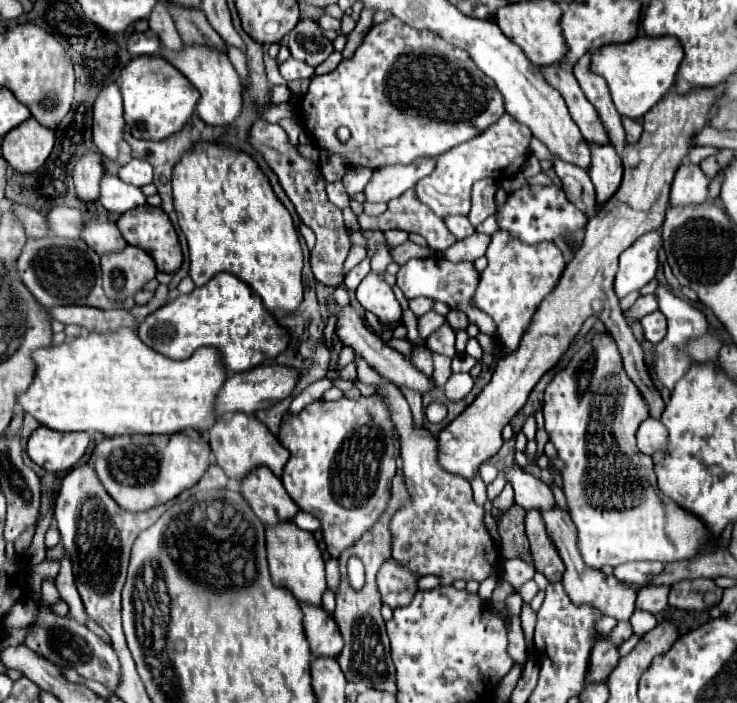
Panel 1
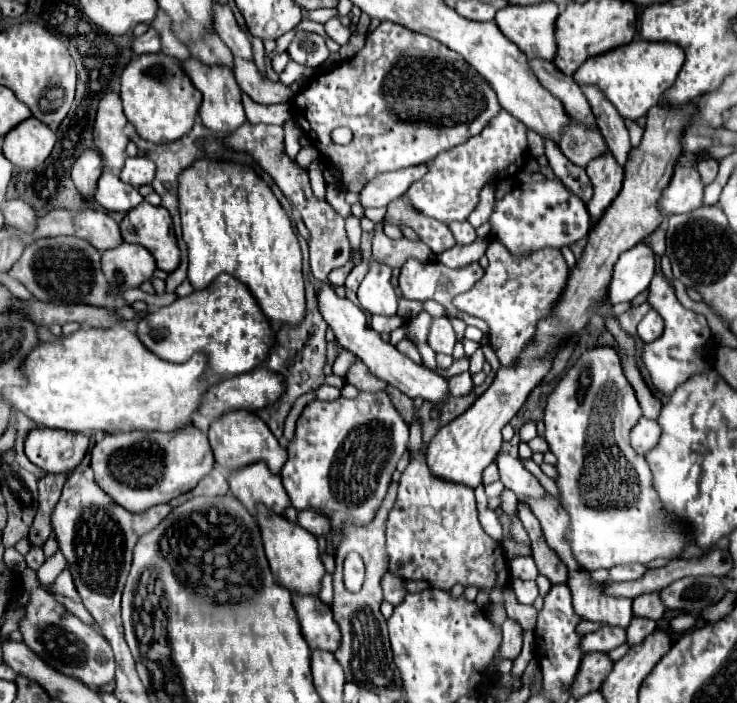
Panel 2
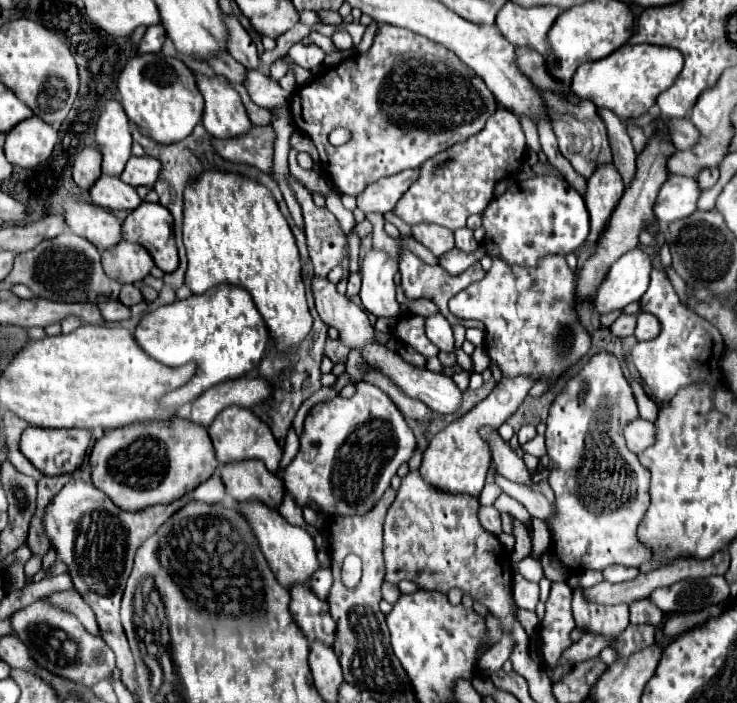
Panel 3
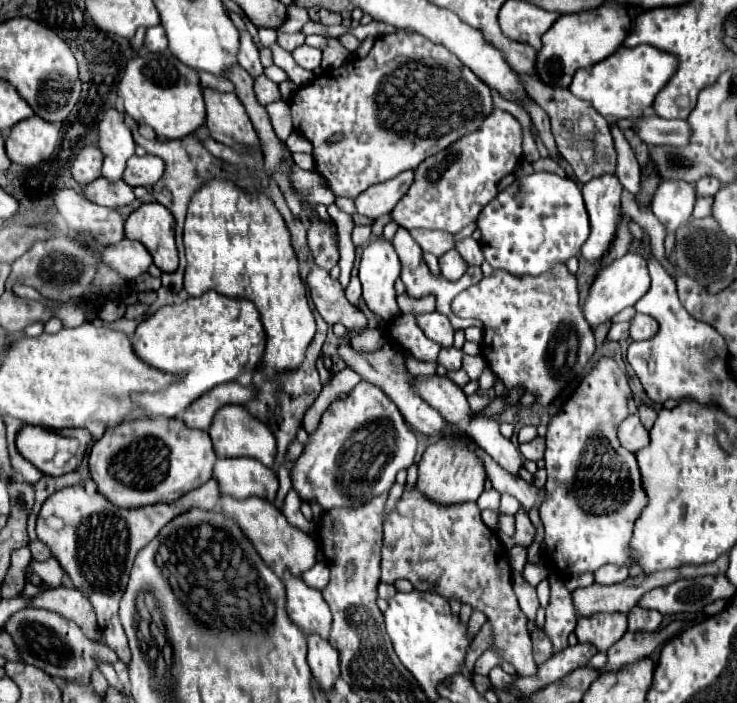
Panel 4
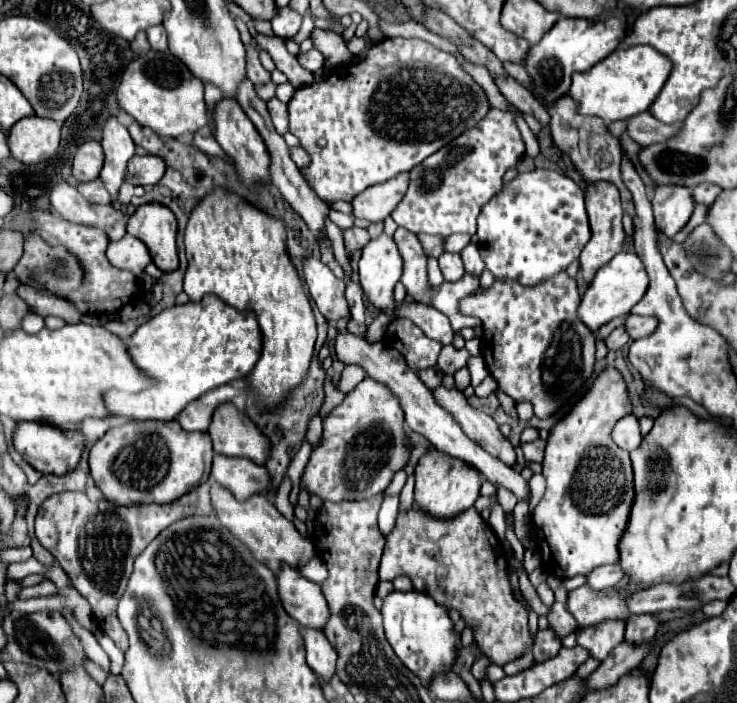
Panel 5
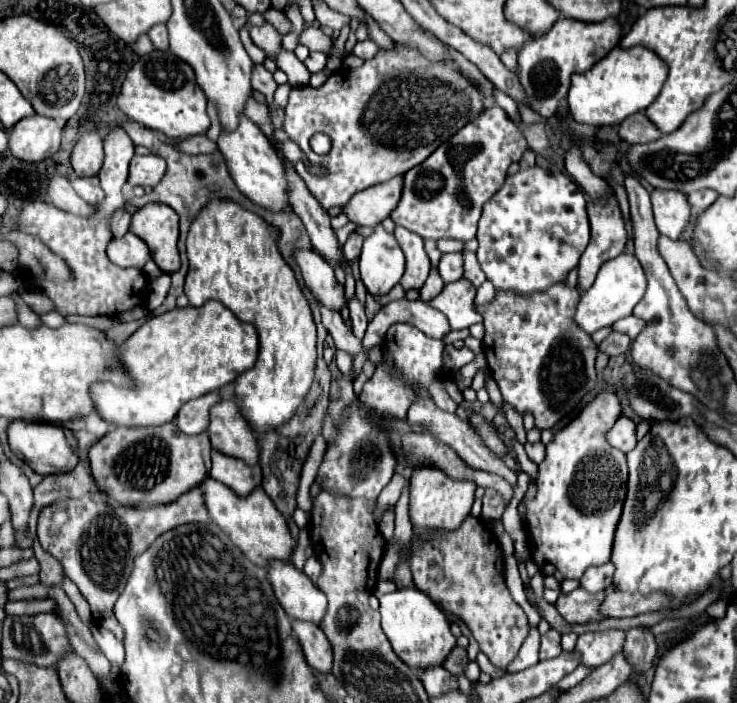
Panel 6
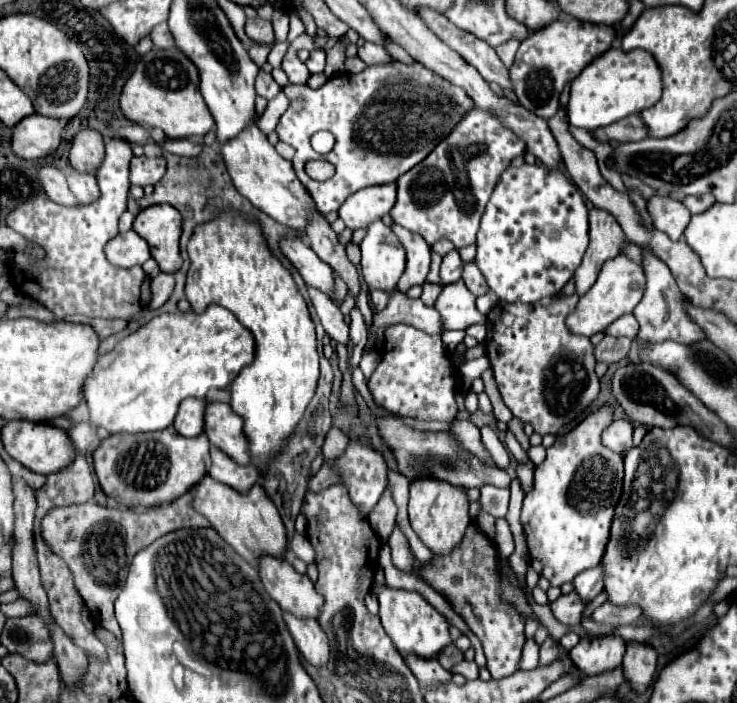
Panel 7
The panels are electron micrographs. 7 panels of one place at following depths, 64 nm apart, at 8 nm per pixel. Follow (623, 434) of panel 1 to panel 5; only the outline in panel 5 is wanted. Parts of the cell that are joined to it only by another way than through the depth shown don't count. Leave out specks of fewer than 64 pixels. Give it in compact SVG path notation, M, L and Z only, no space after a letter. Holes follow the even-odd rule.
M608 366L594 380L572 410L554 424L546 444L544 476L546 494L534 510L534 526L544 568L560 578L590 574L594 566L620 560L618 542L630 520L634 472L630 454L616 446L610 432L614 424L632 412L622 374Z

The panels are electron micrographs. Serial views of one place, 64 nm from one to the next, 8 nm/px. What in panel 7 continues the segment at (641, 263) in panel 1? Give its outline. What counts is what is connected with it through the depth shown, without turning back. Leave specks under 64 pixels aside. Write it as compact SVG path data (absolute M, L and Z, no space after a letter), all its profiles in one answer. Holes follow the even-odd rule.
M618 254L616 258L608 260L602 266L594 286L578 300L574 312L566 320L568 328L574 334L582 334L582 336L592 336L596 332L604 332L614 320L618 320L624 314L630 314L634 310L634 306L640 302L640 298L644 294L644 286L646 286L646 278L644 278L642 266L638 266L636 262L630 262L630 258L622 258Z

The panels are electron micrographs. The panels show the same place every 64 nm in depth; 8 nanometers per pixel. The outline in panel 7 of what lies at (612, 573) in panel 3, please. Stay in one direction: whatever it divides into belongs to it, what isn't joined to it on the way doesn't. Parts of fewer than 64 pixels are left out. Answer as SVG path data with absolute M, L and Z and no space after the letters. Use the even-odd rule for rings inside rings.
M596 566L596 568L590 568L590 570L584 570L582 574L578 574L574 578L574 586L576 586L576 592L580 594L582 600L594 600L602 590L604 590L604 570L602 566Z

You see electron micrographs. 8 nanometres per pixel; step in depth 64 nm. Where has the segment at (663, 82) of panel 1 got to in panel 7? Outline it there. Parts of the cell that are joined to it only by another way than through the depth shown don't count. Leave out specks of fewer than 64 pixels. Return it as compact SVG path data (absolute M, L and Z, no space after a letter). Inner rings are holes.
M610 48L572 80L568 102L570 124L592 132L596 128L608 126L610 122L618 122L630 114L642 112L648 106L654 106L660 94L662 72L658 70L658 62L654 62L652 54L646 54L644 50L624 52Z

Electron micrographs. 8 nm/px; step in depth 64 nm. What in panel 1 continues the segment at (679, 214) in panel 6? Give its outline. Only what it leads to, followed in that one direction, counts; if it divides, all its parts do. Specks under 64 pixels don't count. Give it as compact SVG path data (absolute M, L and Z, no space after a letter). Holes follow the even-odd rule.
M684 160L676 172L670 190L670 204L686 206L686 204L700 204L708 200L708 186L710 178L702 172L698 164Z

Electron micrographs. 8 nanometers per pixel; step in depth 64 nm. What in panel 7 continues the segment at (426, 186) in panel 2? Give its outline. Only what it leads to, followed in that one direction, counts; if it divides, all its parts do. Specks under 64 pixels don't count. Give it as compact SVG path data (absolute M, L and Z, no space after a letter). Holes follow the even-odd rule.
M470 110L464 120L444 138L430 156L398 178L398 200L390 210L396 224L418 232L430 246L442 238L460 250L476 242L482 212L498 178L516 156L524 154L526 144L486 110Z

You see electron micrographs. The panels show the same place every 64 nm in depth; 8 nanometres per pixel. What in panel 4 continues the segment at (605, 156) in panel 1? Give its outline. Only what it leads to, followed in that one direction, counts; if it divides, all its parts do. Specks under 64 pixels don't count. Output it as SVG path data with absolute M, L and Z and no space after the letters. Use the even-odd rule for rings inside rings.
M602 174L602 178L592 178L590 182L586 182L582 186L582 194L584 194L584 202L586 202L586 210L590 216L590 236L582 246L582 256L592 262L598 264L600 258L608 252L614 236L616 236L616 228L620 222L620 194L622 194L622 184L618 182L616 174Z

